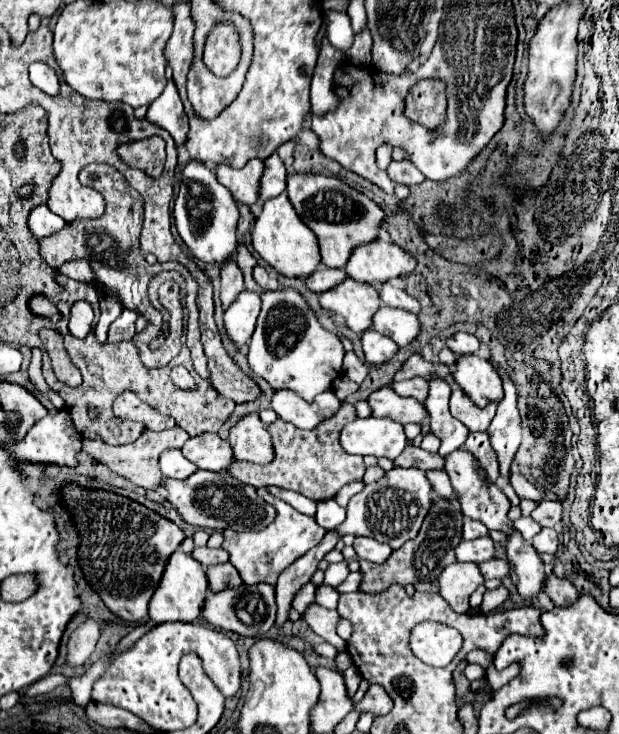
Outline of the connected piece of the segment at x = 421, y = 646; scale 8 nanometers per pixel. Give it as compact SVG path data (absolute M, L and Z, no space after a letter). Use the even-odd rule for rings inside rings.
M420 622L412 628L410 648L430 666L448 666L460 650L460 632L440 622Z

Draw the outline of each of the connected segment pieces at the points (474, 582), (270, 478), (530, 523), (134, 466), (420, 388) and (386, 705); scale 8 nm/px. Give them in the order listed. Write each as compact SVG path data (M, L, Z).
M454 562L448 568L442 570L438 576L440 596L452 606L456 612L468 612L470 594L484 582L477 564L466 564L466 562Z
M342 404L340 412L336 416L330 416L328 420L322 420L316 428L312 430L300 430L294 424L288 424L284 420L276 420L266 426L266 430L272 436L272 448L274 448L274 460L260 466L260 464L248 464L240 460L232 460L228 466L228 474L244 484L250 484L254 488L260 486L282 486L294 492L300 492L316 502L334 498L336 492L354 480L360 480L366 472L364 460L360 456L346 454L338 442L338 434L342 426L350 420L356 418L354 406L352 404Z
M521 516L519 519L514 521L514 528L518 528L522 532L522 536L526 540L530 540L534 534L540 532L540 526L532 519L531 516Z
M174 426L170 430L162 430L162 432L152 432L152 430L144 430L142 436L132 442L132 444L126 444L126 446L110 446L106 442L100 442L100 440L82 440L82 450L86 454L90 454L92 458L96 458L98 462L106 464L110 470L114 470L116 474L128 478L130 482L134 482L136 486L142 486L142 488L158 488L160 482L162 482L162 474L160 474L160 468L158 468L158 456L162 450L166 448L182 448L184 442L188 440L190 436Z
M414 376L414 378L404 380L404 382L392 382L390 386L392 386L392 390L396 394L412 396L418 402L424 402L428 398L428 380L426 378L420 378L420 376Z
M370 686L368 694L354 704L356 712L372 712L374 716L384 716L392 710L392 700L390 696L384 692L382 686Z

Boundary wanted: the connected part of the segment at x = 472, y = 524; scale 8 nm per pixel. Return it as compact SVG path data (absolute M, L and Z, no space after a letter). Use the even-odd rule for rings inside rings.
M464 520L464 540L474 540L474 538L480 538L480 536L486 536L488 534L488 528L484 524L480 524L478 520Z

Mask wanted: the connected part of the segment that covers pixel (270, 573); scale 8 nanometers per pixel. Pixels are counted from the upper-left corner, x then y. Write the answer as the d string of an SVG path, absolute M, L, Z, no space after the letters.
M264 488L258 490L258 496L262 496L266 502L274 504L274 508L278 512L274 524L270 524L268 528L264 528L260 532L236 532L232 528L226 528L222 548L230 554L230 562L240 572L240 576L246 584L268 582L274 586L278 580L278 574L286 566L290 566L294 560L298 560L302 554L306 554L308 548L314 548L322 540L324 530L316 524L314 518L300 514L298 510L294 510L290 504L286 504L282 500L276 500Z

